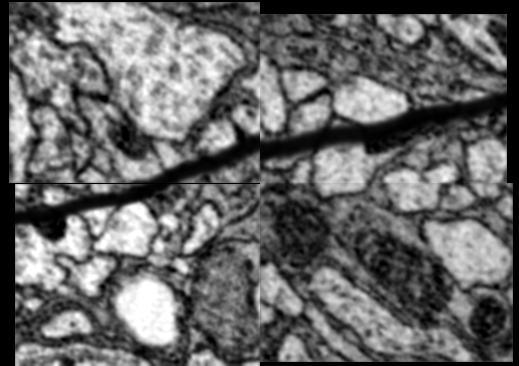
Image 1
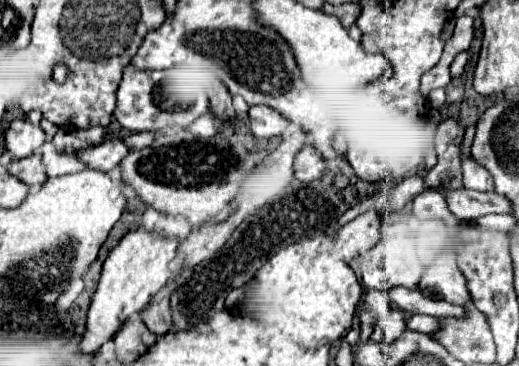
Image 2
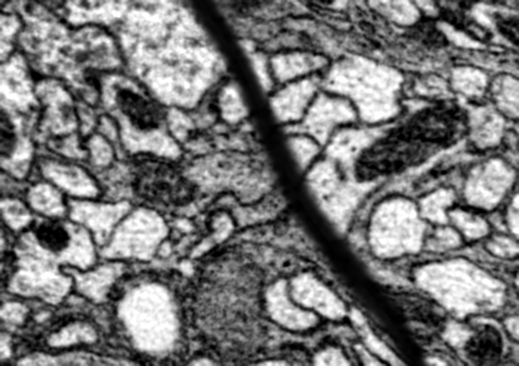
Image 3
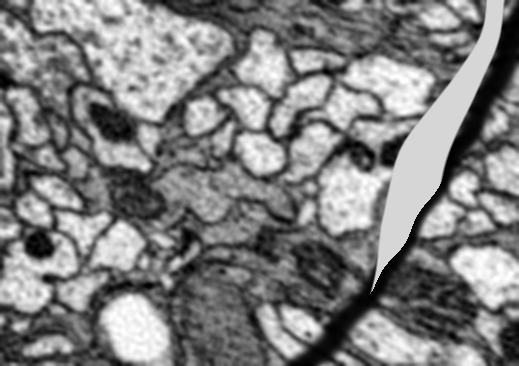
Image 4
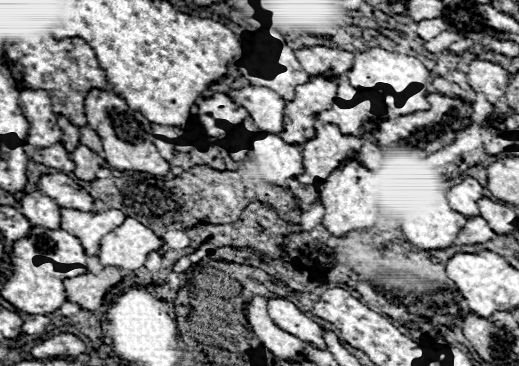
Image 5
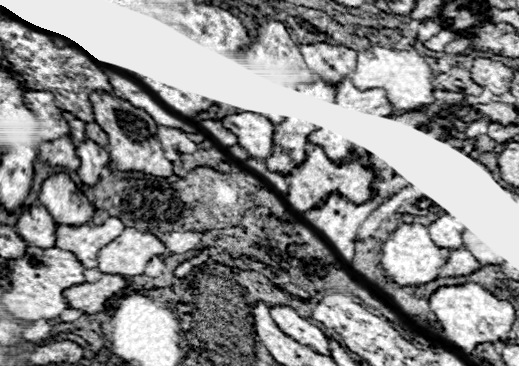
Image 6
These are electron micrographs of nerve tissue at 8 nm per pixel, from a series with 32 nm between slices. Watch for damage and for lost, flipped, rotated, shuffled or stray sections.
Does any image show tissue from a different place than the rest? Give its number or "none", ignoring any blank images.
2

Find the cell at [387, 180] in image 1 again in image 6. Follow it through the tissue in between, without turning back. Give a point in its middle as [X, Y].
[409, 256]

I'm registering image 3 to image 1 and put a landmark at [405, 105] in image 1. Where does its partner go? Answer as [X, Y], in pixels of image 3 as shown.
[395, 78]

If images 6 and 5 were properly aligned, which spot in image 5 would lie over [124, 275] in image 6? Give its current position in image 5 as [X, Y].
[126, 269]

